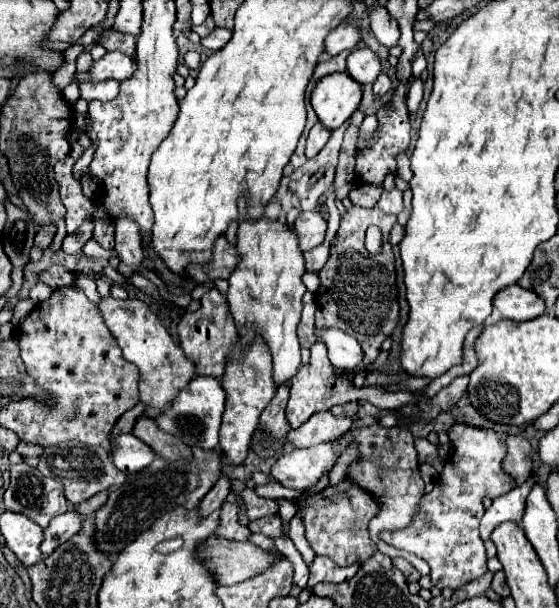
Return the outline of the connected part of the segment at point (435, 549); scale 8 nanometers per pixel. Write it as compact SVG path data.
M458 420L448 428L448 436L452 442L452 454L444 462L444 470L440 472L434 490L424 494L424 500L420 500L420 510L416 512L414 522L404 530L386 530L380 538L390 546L424 558L430 566L434 586L456 590L488 570L484 542L478 536L478 522L484 514L484 496L506 494L516 486L516 482L502 468L502 460L506 456L504 432L482 430Z

